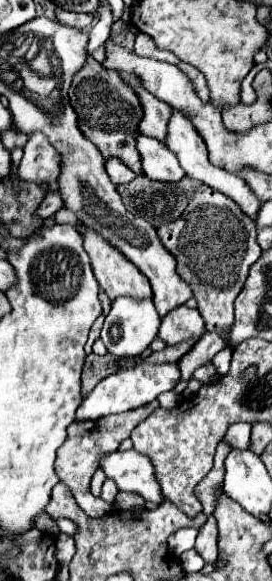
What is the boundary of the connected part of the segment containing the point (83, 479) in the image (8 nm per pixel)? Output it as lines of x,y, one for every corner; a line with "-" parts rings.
151,402
147,406
141,406
141,408
135,408
135,410
129,410
129,412
123,412
123,414
111,414
111,416
105,416
105,418
99,418
95,422
73,422
69,428
67,428
67,440
65,444
57,450
57,460
55,460
55,470
57,470
57,476
71,488
77,504
81,506
81,510
89,516
89,518
101,518
109,512
109,504
101,498
95,498
89,490
89,484
91,484
91,478
93,474
97,472
99,468
99,460
103,458
103,454
109,454
109,452
115,452
119,448
119,444
131,436
133,428
143,422
155,408
159,406
159,402

